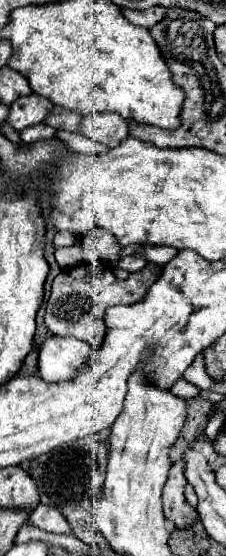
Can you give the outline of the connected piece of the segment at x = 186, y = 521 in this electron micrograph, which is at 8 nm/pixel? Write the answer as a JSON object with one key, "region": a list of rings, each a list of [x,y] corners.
{"region":[[[172,465],[168,473],[168,481],[164,485],[162,503],[164,503],[164,517],[174,521],[178,529],[190,529],[198,521],[198,513],[188,501],[184,499],[184,469],[182,465]]]}

